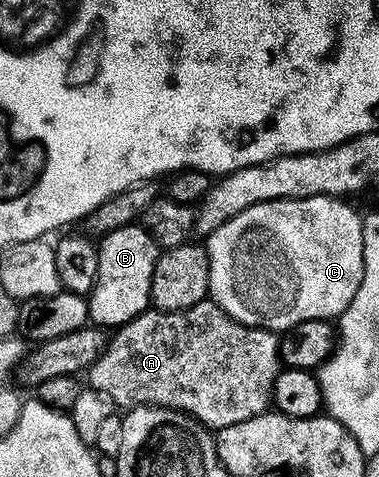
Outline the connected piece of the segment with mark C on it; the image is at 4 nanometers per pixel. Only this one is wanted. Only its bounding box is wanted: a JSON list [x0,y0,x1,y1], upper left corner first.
[205,196,363,332]

